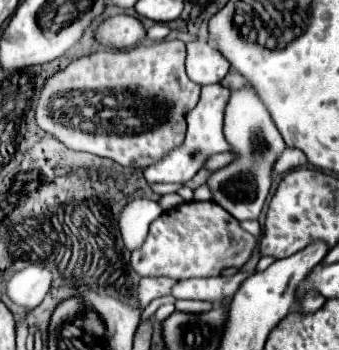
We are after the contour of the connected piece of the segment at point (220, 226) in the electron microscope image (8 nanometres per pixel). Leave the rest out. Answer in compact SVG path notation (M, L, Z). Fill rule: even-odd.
M189 202L171 208L155 222L151 222L147 240L131 252L131 266L139 276L167 276L173 280L207 278L217 276L223 268L229 266L241 268L251 256L253 248L255 238L247 234L239 222L219 204Z

